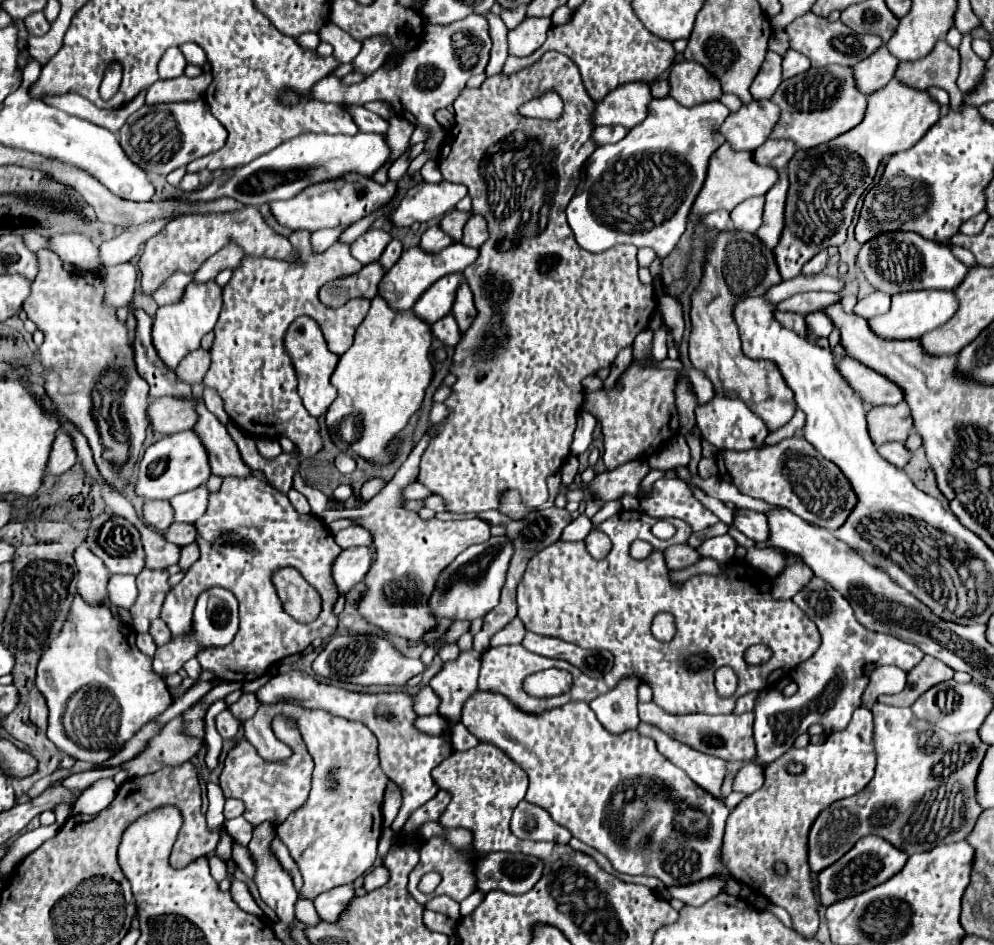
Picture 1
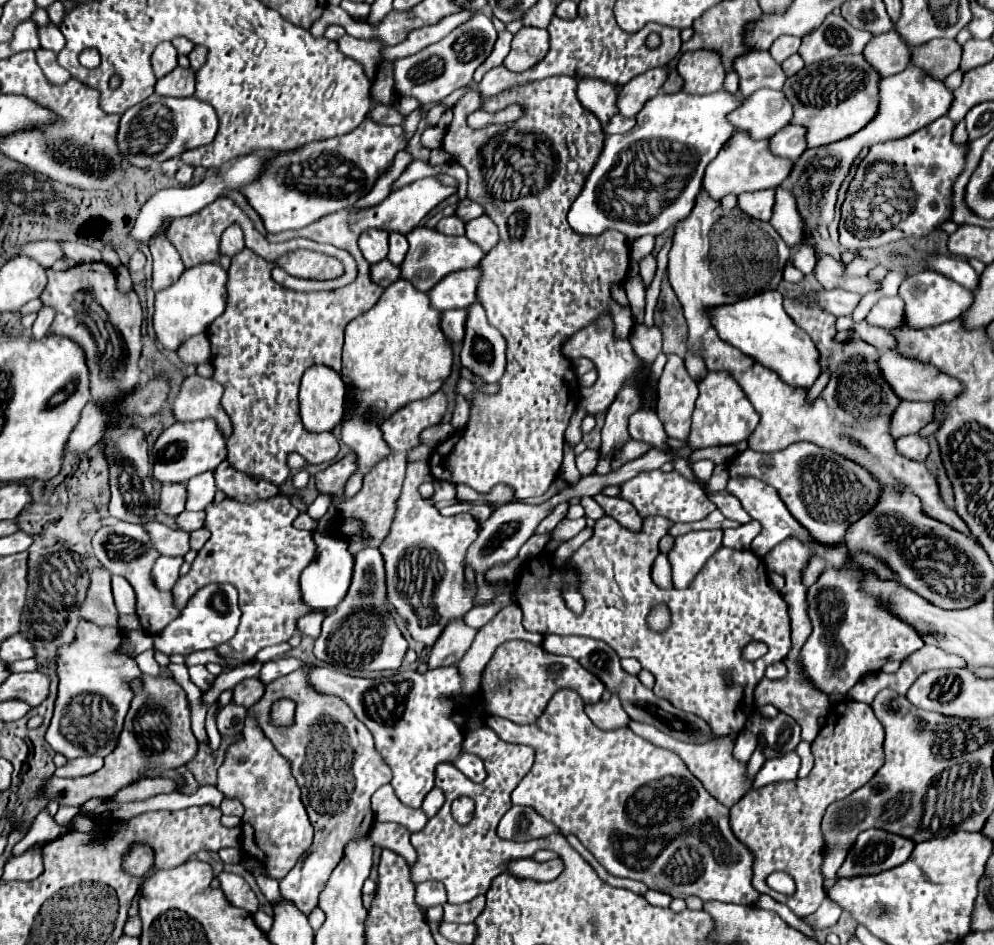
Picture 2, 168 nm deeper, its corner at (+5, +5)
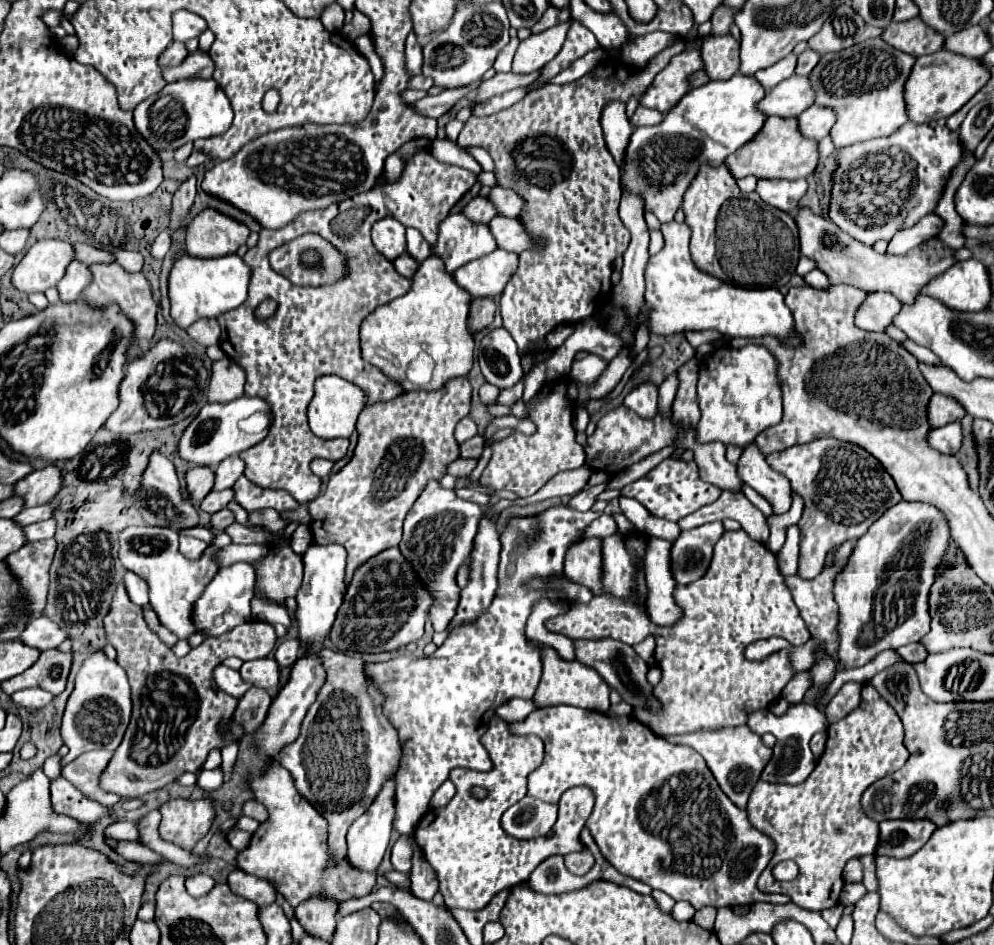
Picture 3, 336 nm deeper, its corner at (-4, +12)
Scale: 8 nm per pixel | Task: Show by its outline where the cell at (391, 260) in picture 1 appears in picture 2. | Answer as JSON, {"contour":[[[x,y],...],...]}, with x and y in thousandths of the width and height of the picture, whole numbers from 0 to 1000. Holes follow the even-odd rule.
{"contour":[[[393,247],[391,249],[391,270],[389,270],[389,274],[395,280],[403,280],[405,278],[409,263],[411,263],[411,257],[409,257],[407,249],[403,249],[403,247]]]}

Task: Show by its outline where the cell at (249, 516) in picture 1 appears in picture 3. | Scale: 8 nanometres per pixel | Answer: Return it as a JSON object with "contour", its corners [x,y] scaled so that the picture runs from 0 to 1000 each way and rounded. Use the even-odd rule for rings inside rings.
{"contour":[[[256,540],[256,542],[249,542],[249,552],[252,554],[239,554],[235,552],[233,557],[229,557],[229,561],[225,561],[235,576],[264,576],[270,580],[270,586],[260,593],[260,595],[254,595],[254,601],[258,603],[258,618],[256,618],[256,624],[258,629],[262,629],[264,633],[268,635],[274,635],[282,641],[286,641],[286,635],[292,633],[292,631],[298,631],[298,624],[302,622],[302,612],[304,612],[304,588],[300,588],[294,578],[292,578],[292,571],[288,571],[288,550],[284,548],[282,542],[276,542],[276,540]]]}

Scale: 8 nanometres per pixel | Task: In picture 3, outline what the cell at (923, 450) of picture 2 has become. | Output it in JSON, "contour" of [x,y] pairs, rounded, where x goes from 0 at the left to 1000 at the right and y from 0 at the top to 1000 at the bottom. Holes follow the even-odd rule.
{"contour":[[[956,447],[946,453],[938,453],[934,457],[934,472],[948,480],[962,480],[968,468],[968,457],[964,447]]]}

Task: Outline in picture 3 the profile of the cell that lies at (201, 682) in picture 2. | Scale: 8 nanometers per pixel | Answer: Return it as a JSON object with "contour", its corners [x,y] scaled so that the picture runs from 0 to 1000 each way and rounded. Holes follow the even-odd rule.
{"contour":[[[225,703],[215,707],[215,722],[219,724],[221,730],[225,730],[227,734],[231,734],[235,739],[241,739],[252,728],[252,724],[245,722],[243,715],[237,709],[227,707]]]}

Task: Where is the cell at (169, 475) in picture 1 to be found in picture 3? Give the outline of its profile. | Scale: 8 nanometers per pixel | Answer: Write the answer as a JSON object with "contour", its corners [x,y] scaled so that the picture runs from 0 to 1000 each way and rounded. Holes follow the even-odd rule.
{"contour":[[[241,419],[229,428],[207,428],[183,457],[179,483],[193,493],[219,493],[225,485],[249,476],[270,459],[274,447],[270,436],[272,432],[266,423],[252,419]]]}

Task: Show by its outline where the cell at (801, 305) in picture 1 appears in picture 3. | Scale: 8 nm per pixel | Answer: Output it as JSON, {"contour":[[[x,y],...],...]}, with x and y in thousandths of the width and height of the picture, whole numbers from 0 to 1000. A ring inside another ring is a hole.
{"contour":[[[893,309],[871,311],[865,328],[861,328],[861,345],[873,351],[887,351],[897,343],[905,324],[907,322]]]}

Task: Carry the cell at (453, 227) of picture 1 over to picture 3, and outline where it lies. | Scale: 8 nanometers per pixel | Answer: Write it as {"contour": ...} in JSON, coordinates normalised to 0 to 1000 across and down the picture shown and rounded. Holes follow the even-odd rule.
{"contour":[[[497,197],[491,205],[495,210],[495,216],[499,218],[501,226],[505,229],[515,229],[519,231],[525,222],[525,210],[517,203],[517,201],[509,201],[509,199],[503,199],[503,197]]]}

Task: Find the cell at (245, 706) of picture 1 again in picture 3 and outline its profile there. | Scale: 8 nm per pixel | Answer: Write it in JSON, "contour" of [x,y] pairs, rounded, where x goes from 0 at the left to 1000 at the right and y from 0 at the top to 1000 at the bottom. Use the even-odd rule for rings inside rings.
{"contour":[[[262,696],[262,698],[254,698],[254,701],[245,701],[241,707],[241,715],[252,722],[258,728],[266,728],[266,730],[276,730],[280,726],[280,717],[282,717],[282,705],[276,696]]]}

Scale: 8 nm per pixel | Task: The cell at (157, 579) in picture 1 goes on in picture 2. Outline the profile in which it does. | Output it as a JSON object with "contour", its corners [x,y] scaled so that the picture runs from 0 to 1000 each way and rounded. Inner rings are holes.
{"contour":[[[160,589],[160,594],[156,596],[156,602],[154,602],[156,617],[160,617],[160,621],[164,625],[174,623],[174,619],[180,613],[182,598],[184,598],[184,589]]]}

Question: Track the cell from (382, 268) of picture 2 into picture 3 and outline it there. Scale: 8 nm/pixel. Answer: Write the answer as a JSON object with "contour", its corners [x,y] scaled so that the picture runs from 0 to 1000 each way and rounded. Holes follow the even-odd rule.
{"contour":[[[406,267],[406,269],[402,269],[394,279],[396,279],[398,288],[400,288],[402,292],[406,292],[406,294],[414,294],[414,292],[416,292],[416,288],[419,288],[419,284],[421,284],[421,277],[419,277],[419,275],[414,275],[408,267]]]}

